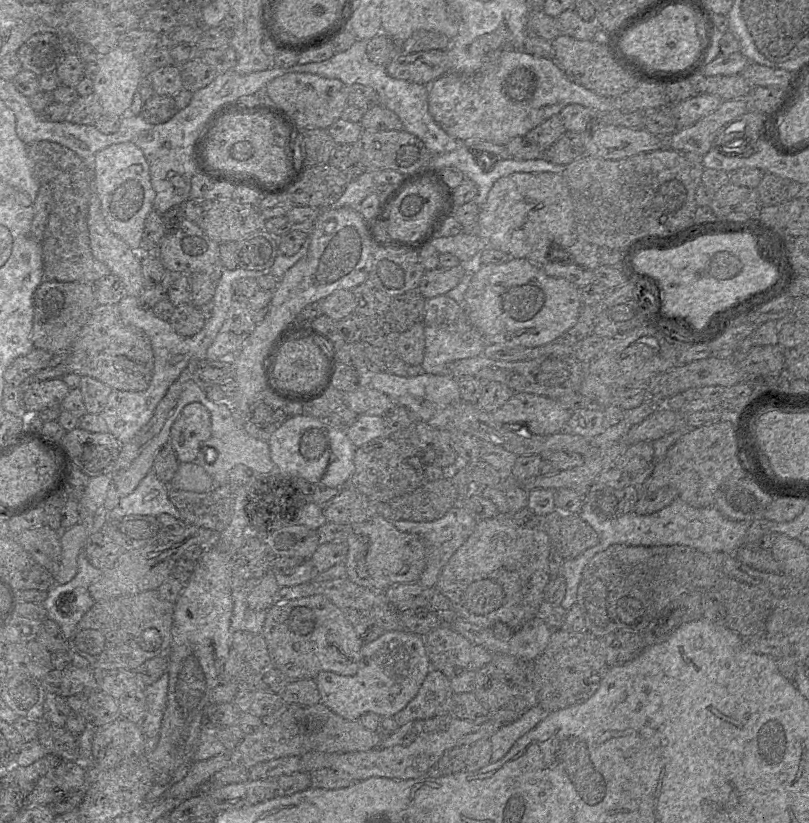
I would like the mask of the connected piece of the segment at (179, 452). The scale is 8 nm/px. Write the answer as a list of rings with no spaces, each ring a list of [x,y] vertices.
[[[200,403],[187,404],[172,425],[169,445],[174,450],[179,463],[195,462],[197,454],[211,436],[211,417]]]

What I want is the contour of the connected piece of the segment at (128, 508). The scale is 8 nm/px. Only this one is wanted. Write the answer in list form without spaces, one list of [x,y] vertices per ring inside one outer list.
[[[151,470],[140,480],[128,495],[120,497],[118,504],[108,512],[108,519],[118,519],[128,515],[159,516],[168,514],[176,519],[180,515],[170,502],[169,486],[158,479]]]

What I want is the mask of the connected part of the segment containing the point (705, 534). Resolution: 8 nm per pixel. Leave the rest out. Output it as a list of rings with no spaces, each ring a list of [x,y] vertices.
[[[677,498],[668,506],[652,514],[628,513],[618,518],[602,519],[582,506],[579,517],[590,525],[599,536],[596,546],[587,549],[574,559],[565,560],[561,576],[566,581],[566,594],[561,607],[569,610],[577,602],[577,590],[582,572],[588,562],[599,552],[614,544],[626,546],[663,546],[681,545],[694,548],[704,554],[724,552],[734,554],[746,542],[747,531],[752,521],[735,521],[725,517],[715,506],[696,508]]]

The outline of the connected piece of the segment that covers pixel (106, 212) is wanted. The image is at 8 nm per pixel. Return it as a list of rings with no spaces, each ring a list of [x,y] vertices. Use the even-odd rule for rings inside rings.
[[[132,142],[112,144],[93,157],[93,178],[105,223],[132,250],[140,252],[145,220],[154,209],[155,192],[151,185],[148,162]]]

